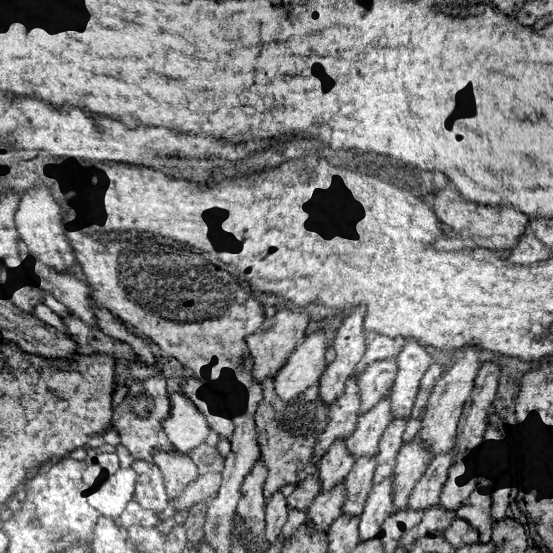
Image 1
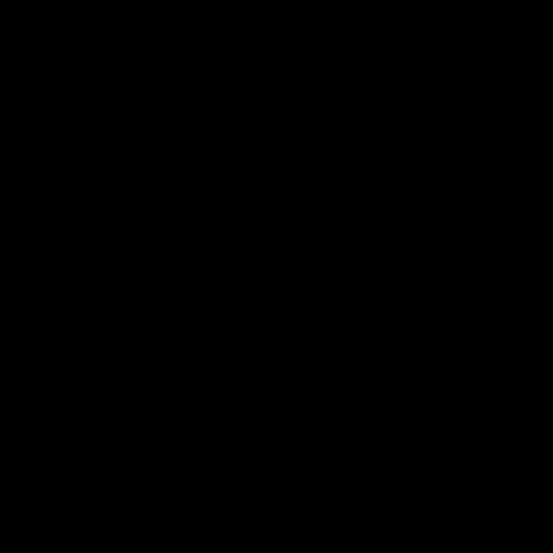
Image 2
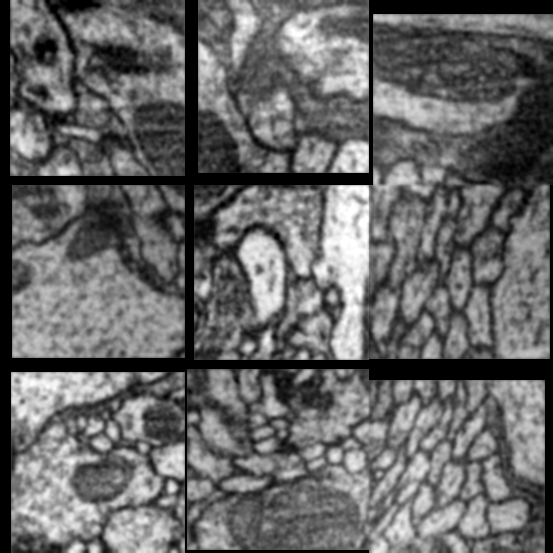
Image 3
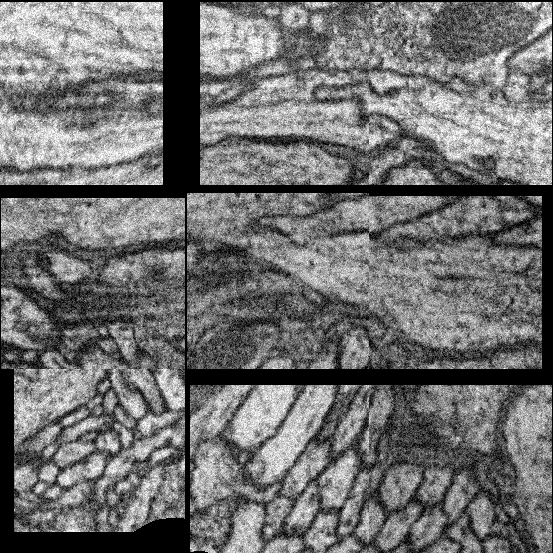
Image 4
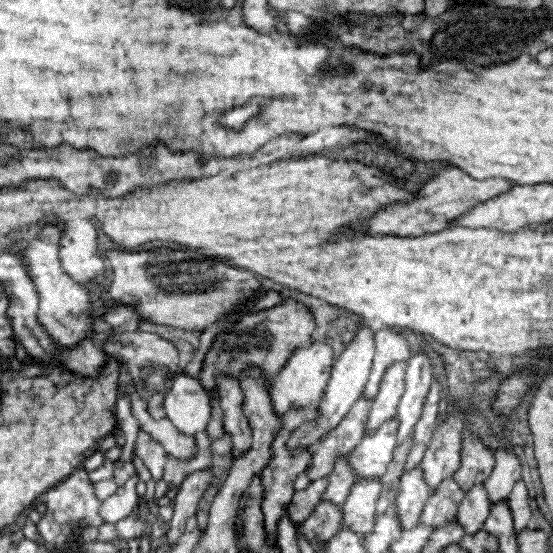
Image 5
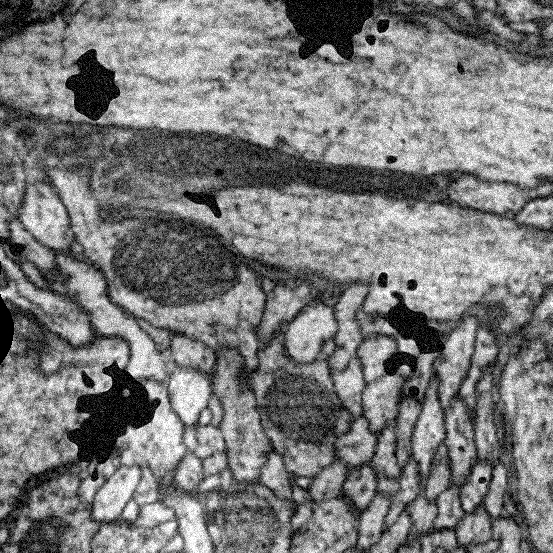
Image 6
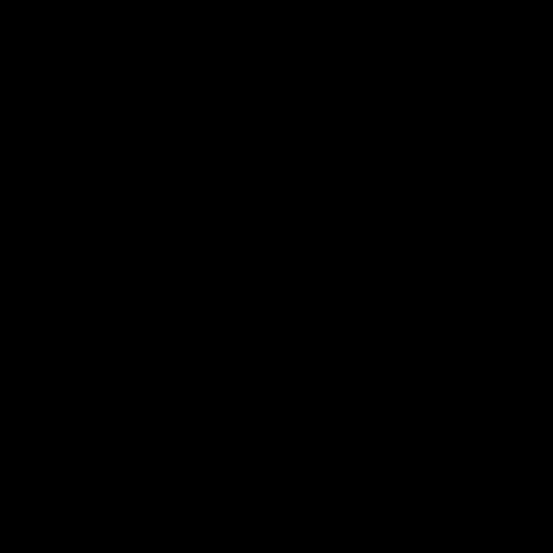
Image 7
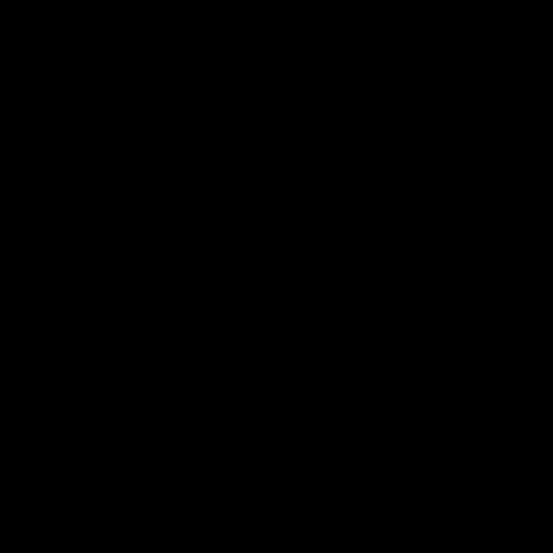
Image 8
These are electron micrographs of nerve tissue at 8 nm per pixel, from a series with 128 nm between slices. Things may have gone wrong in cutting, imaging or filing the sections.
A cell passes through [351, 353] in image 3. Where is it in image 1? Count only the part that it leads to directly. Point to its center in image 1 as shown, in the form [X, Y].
[305, 368]

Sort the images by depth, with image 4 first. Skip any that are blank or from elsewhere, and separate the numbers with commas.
4, 5, 1, 6, 3

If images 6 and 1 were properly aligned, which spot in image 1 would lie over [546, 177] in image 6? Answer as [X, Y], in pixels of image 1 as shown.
[548, 196]

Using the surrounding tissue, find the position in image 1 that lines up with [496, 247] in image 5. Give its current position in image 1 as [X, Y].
[496, 273]

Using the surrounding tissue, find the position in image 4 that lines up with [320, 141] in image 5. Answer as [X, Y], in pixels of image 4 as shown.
[322, 125]

